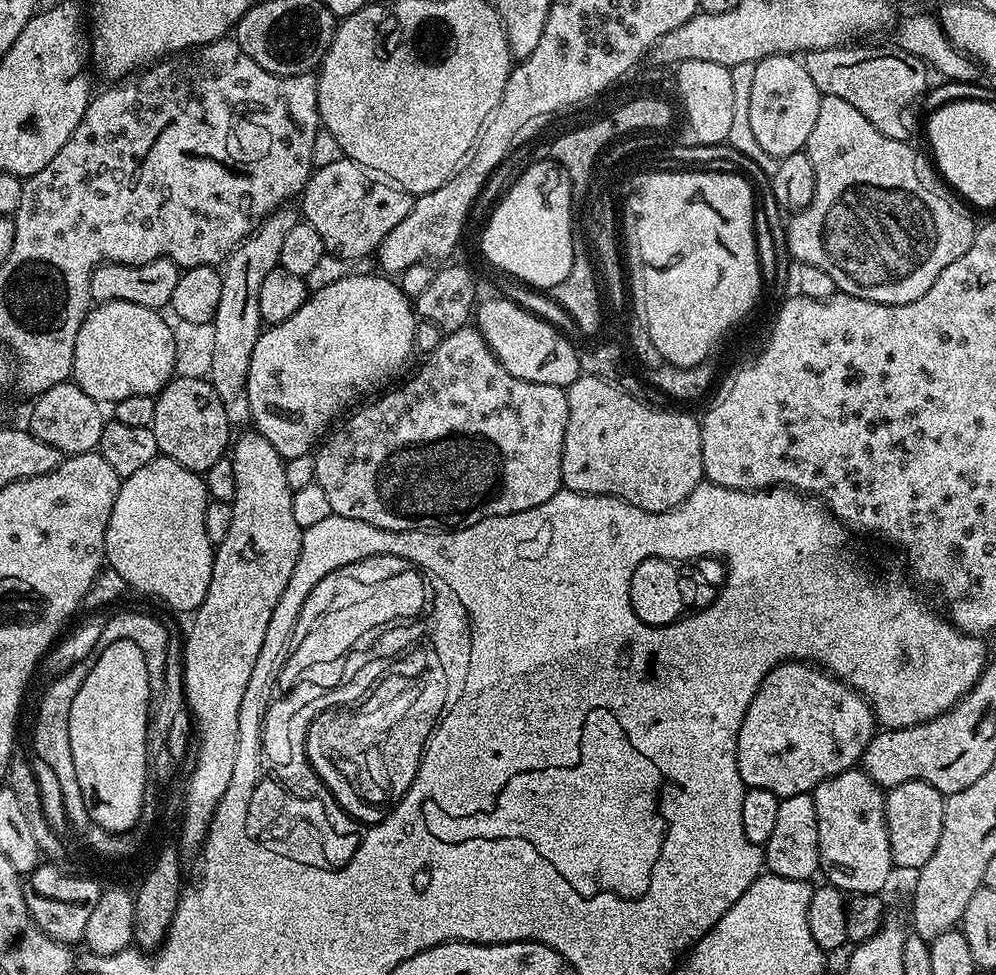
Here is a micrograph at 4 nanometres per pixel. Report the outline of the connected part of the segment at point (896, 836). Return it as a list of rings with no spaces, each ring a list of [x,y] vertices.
[[[902,782],[902,786],[887,789],[884,798],[884,813],[890,838],[890,854],[897,869],[919,870],[930,862],[934,850],[938,850],[938,838],[942,838],[942,814],[944,793],[934,790],[926,782]]]

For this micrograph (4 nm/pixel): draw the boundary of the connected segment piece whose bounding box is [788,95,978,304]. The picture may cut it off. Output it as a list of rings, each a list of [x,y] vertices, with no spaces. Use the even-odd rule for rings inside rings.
[[[821,95],[818,118],[814,121],[814,130],[810,130],[806,149],[810,162],[814,166],[814,178],[816,179],[814,198],[808,203],[807,208],[801,208],[799,212],[795,213],[791,217],[792,221],[788,224],[788,248],[792,251],[793,261],[818,266],[818,270],[826,270],[826,274],[830,274],[830,278],[834,278],[837,289],[846,296],[857,296],[879,304],[905,304],[914,302],[914,298],[922,298],[922,294],[926,294],[926,290],[930,290],[930,286],[936,281],[938,274],[942,274],[942,270],[946,270],[946,266],[950,266],[950,262],[962,258],[962,254],[966,254],[966,250],[970,250],[978,224],[977,221],[972,221],[962,209],[955,208],[950,201],[943,200],[938,193],[928,189],[927,182],[920,177],[920,172],[916,169],[916,156],[912,153],[912,146],[911,143],[902,140],[886,138],[886,134],[879,132],[862,113],[854,110],[854,106],[850,106],[850,102],[842,102],[842,98]]]

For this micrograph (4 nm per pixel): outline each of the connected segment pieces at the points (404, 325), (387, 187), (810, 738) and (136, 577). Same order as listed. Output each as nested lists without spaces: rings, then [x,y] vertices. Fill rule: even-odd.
[[[384,274],[375,275],[376,276],[346,275],[338,282],[334,282],[330,286],[326,286],[317,292],[312,292],[311,295],[309,295],[308,301],[294,314],[290,314],[290,318],[286,318],[286,322],[265,327],[263,331],[261,331],[258,342],[254,346],[254,354],[250,362],[250,374],[248,375],[248,397],[250,398],[250,410],[252,411],[252,424],[254,425],[255,431],[261,432],[270,442],[270,446],[274,446],[274,450],[278,450],[280,456],[287,459],[294,459],[300,455],[311,453],[317,441],[333,427],[332,419],[334,419],[339,412],[345,411],[344,413],[347,413],[349,409],[357,403],[355,400],[358,399],[359,396],[364,396],[367,392],[374,391],[375,388],[381,387],[380,389],[383,389],[385,387],[383,384],[386,383],[391,376],[398,375],[399,372],[403,370],[404,363],[406,363],[411,356],[414,356],[414,349],[416,347],[414,334],[416,333],[418,317],[413,301],[400,289],[399,283],[397,283],[395,279],[389,278]]]
[[[347,158],[332,160],[315,169],[308,177],[302,193],[303,219],[322,237],[325,253],[339,256],[345,262],[371,257],[379,248],[382,238],[406,218],[412,209],[413,195],[405,188],[377,178],[361,164]]]
[[[789,660],[787,664],[774,666],[762,678],[746,718],[738,730],[736,765],[745,789],[770,790],[778,797],[811,793],[824,780],[855,769],[861,763],[870,738],[876,735],[876,716],[868,701],[837,680],[831,672],[803,660]]]
[[[157,455],[142,470],[123,477],[110,522],[106,526],[104,555],[107,563],[127,582],[129,589],[137,588],[148,596],[157,596],[164,604],[180,612],[195,613],[206,598],[212,573],[214,546],[206,538],[206,506],[210,497],[205,477],[183,468],[169,456]]]

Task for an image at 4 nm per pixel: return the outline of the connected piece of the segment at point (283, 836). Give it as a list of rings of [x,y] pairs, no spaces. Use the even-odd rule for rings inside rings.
[[[282,790],[278,816],[268,822],[268,830],[254,843],[279,859],[292,856],[292,864],[311,869],[312,872],[320,868],[334,870],[336,874],[348,872],[356,856],[360,856],[361,848],[364,848],[368,828],[361,821],[353,820],[339,804],[328,808],[328,799],[336,802],[331,791],[302,796],[294,790]]]

